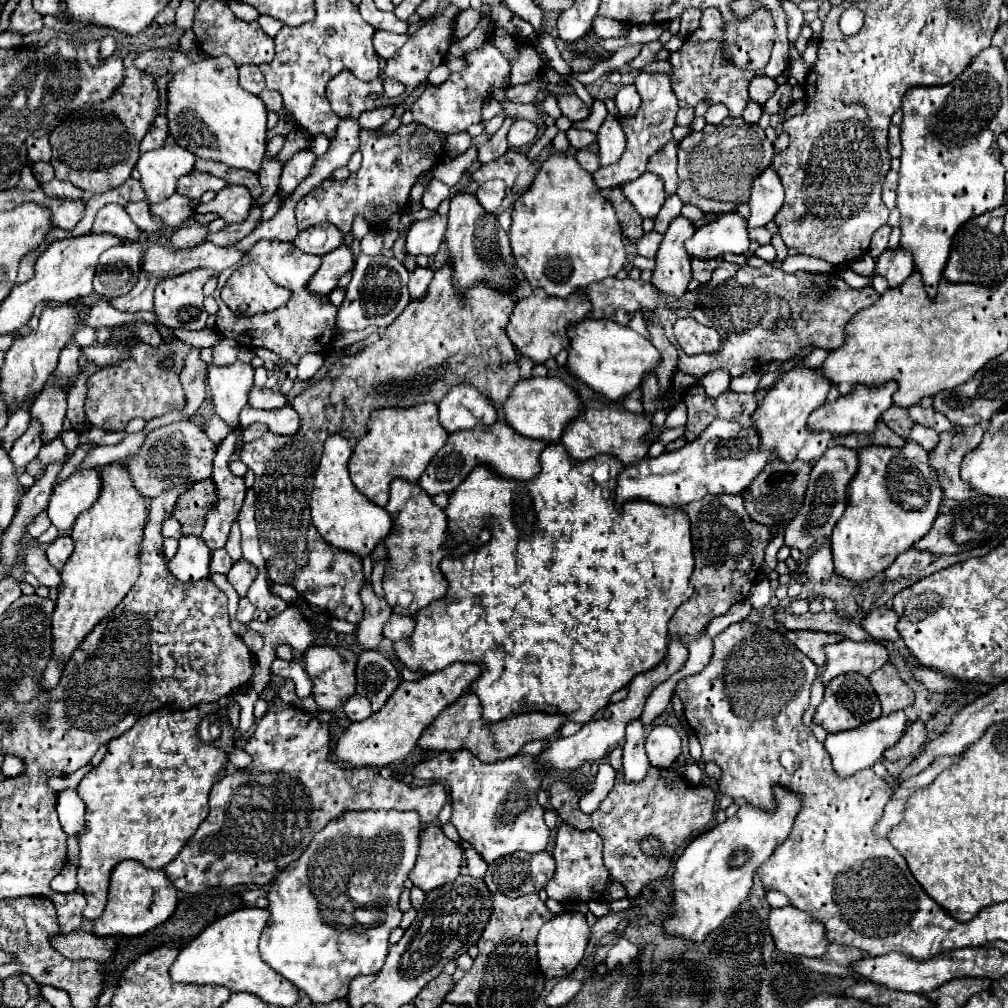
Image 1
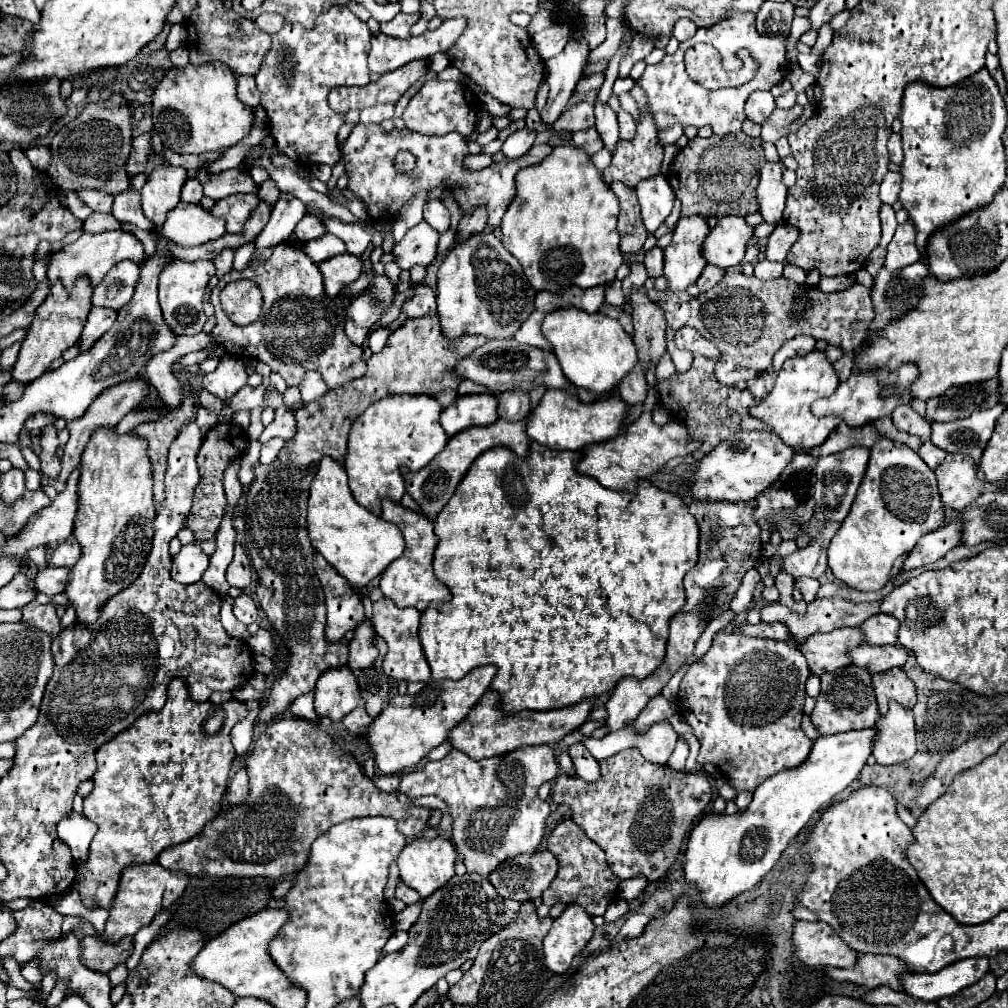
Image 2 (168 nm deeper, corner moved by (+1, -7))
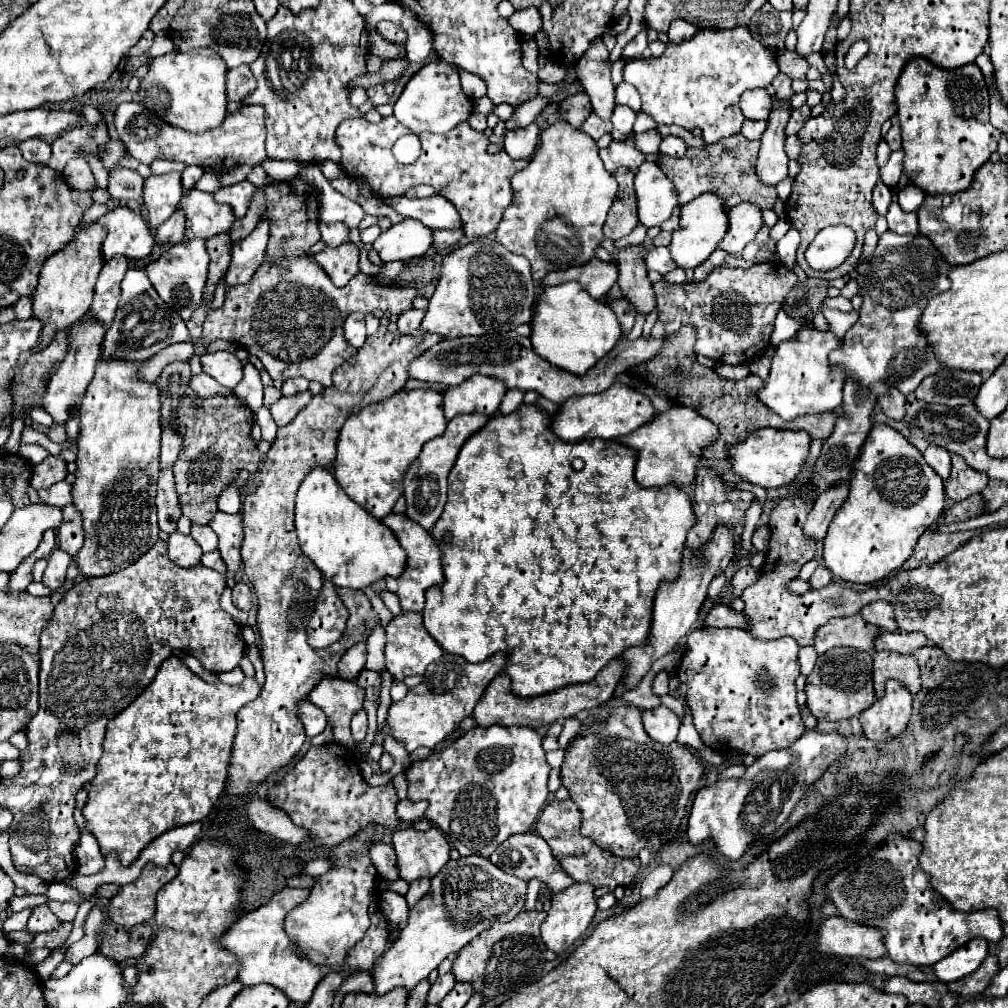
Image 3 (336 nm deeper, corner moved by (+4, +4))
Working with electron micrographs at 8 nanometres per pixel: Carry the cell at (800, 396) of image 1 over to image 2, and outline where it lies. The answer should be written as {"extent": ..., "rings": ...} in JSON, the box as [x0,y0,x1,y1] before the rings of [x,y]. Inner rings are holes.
{"extent":[749,351,841,451],"rings":[[[811,351],[805,357],[787,359],[783,363],[783,369],[779,371],[773,391],[763,401],[753,405],[749,409],[749,415],[755,419],[761,419],[765,425],[769,425],[773,429],[773,433],[777,437],[781,437],[781,441],[785,445],[791,445],[791,449],[809,451],[813,447],[823,445],[827,441],[827,437],[831,435],[831,431],[841,423],[839,417],[821,417],[819,419],[809,409],[813,401],[829,397],[837,389],[837,385],[839,385],[839,381],[837,381],[835,369],[825,359],[823,353]]]}

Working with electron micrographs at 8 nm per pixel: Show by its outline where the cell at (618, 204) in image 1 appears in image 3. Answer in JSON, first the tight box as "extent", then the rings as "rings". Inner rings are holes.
{"extent":[604,168,638,240],"rings":[[[618,168],[616,180],[618,180],[618,194],[616,194],[614,206],[608,212],[606,224],[604,224],[604,236],[610,240],[618,240],[622,236],[628,236],[638,226],[634,172],[626,170],[626,168]]]}

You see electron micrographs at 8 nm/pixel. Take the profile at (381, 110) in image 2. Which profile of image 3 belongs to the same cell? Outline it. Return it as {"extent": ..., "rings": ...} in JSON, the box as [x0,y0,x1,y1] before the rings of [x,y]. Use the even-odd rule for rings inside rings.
{"extent":[368,82,394,106],"rings":[[[388,82],[388,84],[380,84],[380,86],[372,86],[368,90],[368,98],[372,100],[374,106],[380,106],[380,104],[388,102],[392,92],[394,92],[394,82]]]}

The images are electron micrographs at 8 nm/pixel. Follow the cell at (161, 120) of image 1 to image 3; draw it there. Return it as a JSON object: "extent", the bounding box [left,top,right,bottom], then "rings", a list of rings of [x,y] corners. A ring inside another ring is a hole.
{"extent":[98,140,126,168],"rings":[[[110,140],[108,144],[104,144],[104,146],[100,146],[100,154],[98,154],[98,158],[100,158],[100,162],[104,164],[104,168],[114,168],[118,162],[120,162],[120,158],[126,154],[126,148],[124,146],[120,146],[122,142],[118,142],[118,140]]]}

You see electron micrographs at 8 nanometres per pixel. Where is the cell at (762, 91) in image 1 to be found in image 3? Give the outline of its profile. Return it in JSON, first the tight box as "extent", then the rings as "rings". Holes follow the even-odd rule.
{"extent":[740,88,772,120],"rings":[[[764,88],[746,90],[740,98],[740,108],[744,112],[744,118],[750,120],[766,120],[772,108],[772,98]]]}

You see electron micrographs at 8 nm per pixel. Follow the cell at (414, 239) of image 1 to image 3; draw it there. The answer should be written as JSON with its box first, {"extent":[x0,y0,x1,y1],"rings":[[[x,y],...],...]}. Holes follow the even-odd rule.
{"extent":[372,218,432,262],"rings":[[[406,218],[400,224],[394,224],[386,232],[382,232],[372,248],[380,254],[382,262],[408,262],[412,258],[420,258],[432,244],[432,230],[428,230],[422,222]]]}

